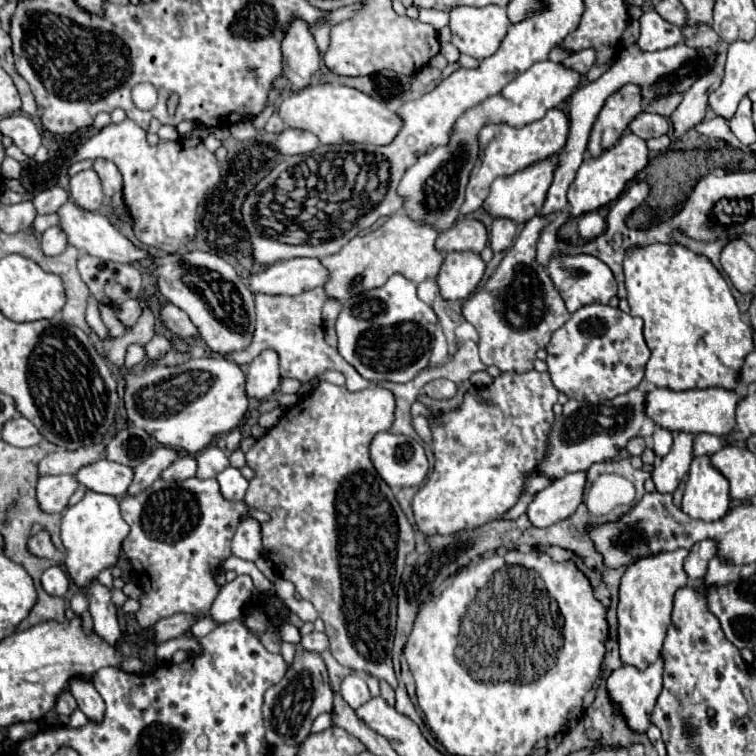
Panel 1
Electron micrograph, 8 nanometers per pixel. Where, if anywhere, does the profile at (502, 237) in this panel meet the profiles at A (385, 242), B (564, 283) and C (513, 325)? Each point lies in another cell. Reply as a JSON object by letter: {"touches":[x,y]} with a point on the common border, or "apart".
{"A":"apart","B":"apart","C":{"touches":[513,242]}}

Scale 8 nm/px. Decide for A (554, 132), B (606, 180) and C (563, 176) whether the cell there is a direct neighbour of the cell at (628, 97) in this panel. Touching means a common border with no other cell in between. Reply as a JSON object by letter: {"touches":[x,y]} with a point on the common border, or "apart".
{"A":"apart","B":{"touches":[605,150]},"C":{"touches":[604,105]}}

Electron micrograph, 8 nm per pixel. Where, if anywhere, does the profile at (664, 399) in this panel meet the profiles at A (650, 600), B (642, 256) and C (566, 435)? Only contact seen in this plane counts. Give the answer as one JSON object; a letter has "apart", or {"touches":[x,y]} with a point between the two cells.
{"A":"apart","B":{"touches":[691,389]},"C":{"touches":[645,409]}}

